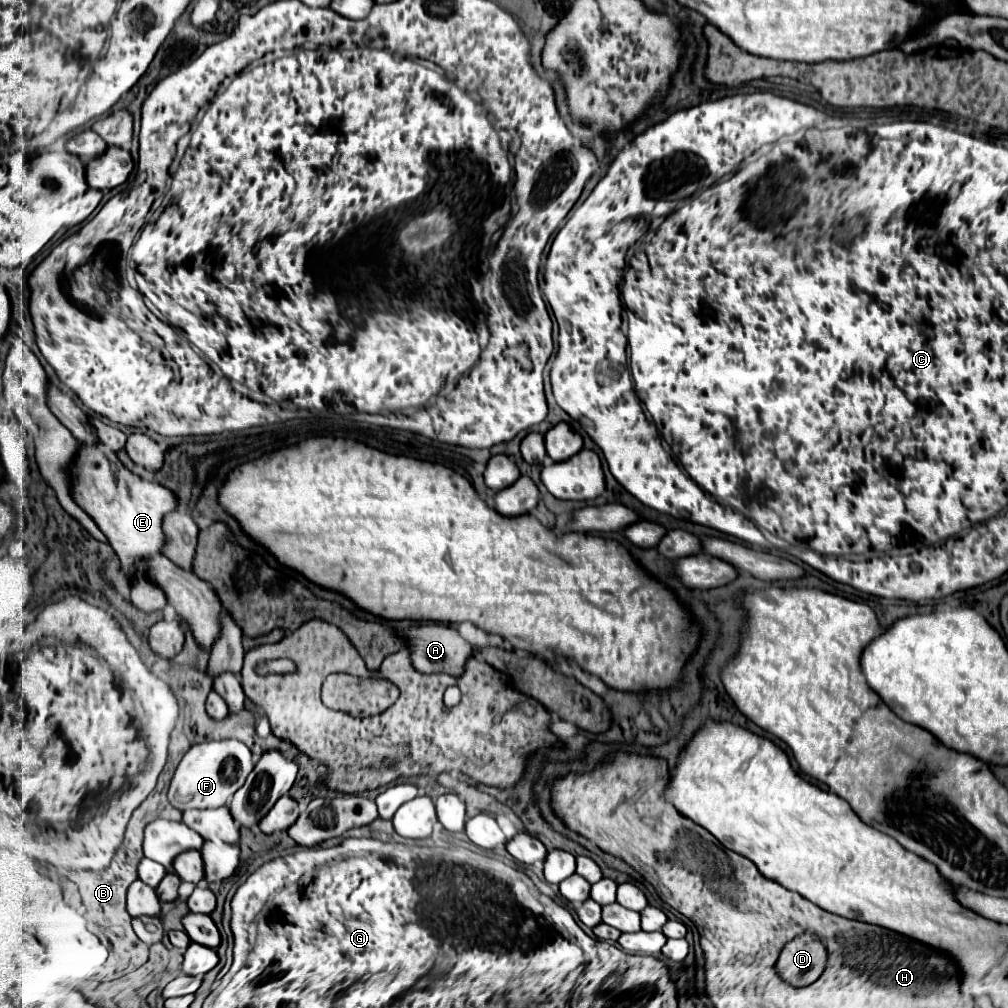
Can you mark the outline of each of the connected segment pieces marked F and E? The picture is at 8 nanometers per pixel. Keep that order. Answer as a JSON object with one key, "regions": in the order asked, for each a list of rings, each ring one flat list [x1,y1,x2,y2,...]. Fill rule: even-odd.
{"regions":[[[237,739,205,741,199,745,193,745,185,753,185,757,181,759,181,763,173,775,173,781,169,787,169,801,173,807,177,807,181,811,221,807,245,783,251,769,253,769,251,751,245,747,245,743,241,743]],[[99,443,99,447,81,445,73,473,73,497,79,507,83,507,93,517,97,527,109,539,109,545,119,555,121,567,131,585,131,601,143,611,163,609,167,605,163,589,145,571,137,571,137,563,145,561,147,557,163,555,163,547,169,541,163,533,163,517,171,511,177,511,177,495,157,481,143,481,137,475,129,473,121,465,117,455,113,451,107,451,103,443]]]}

